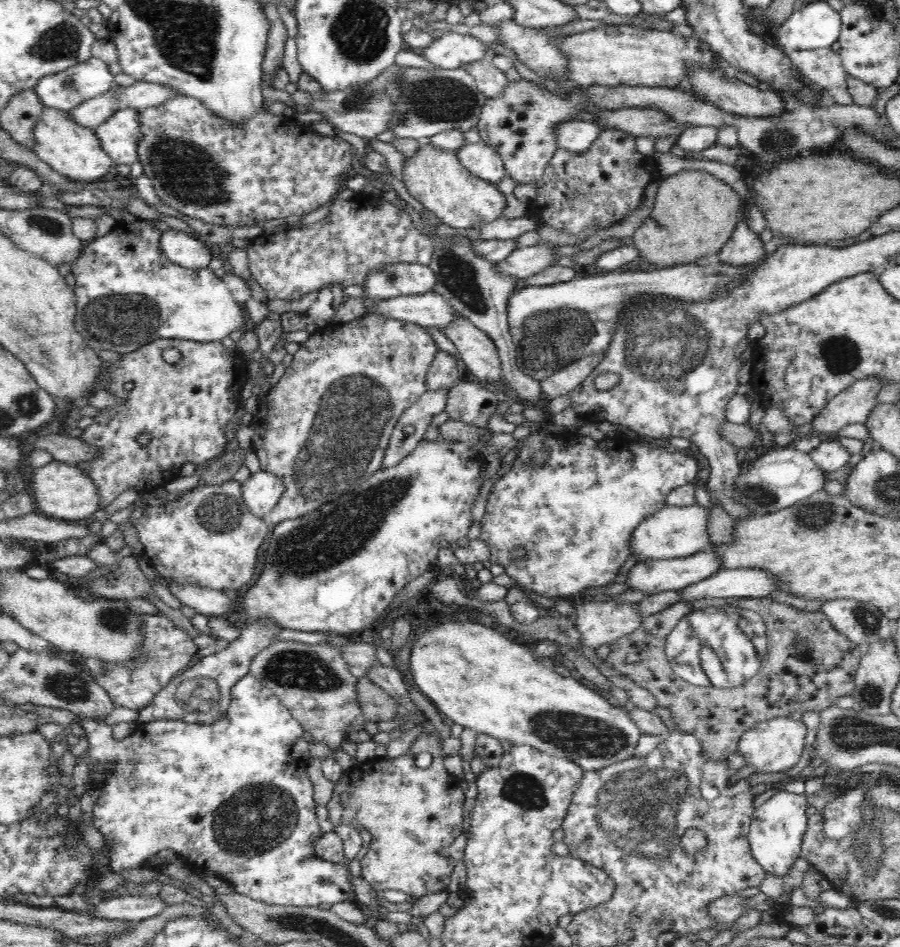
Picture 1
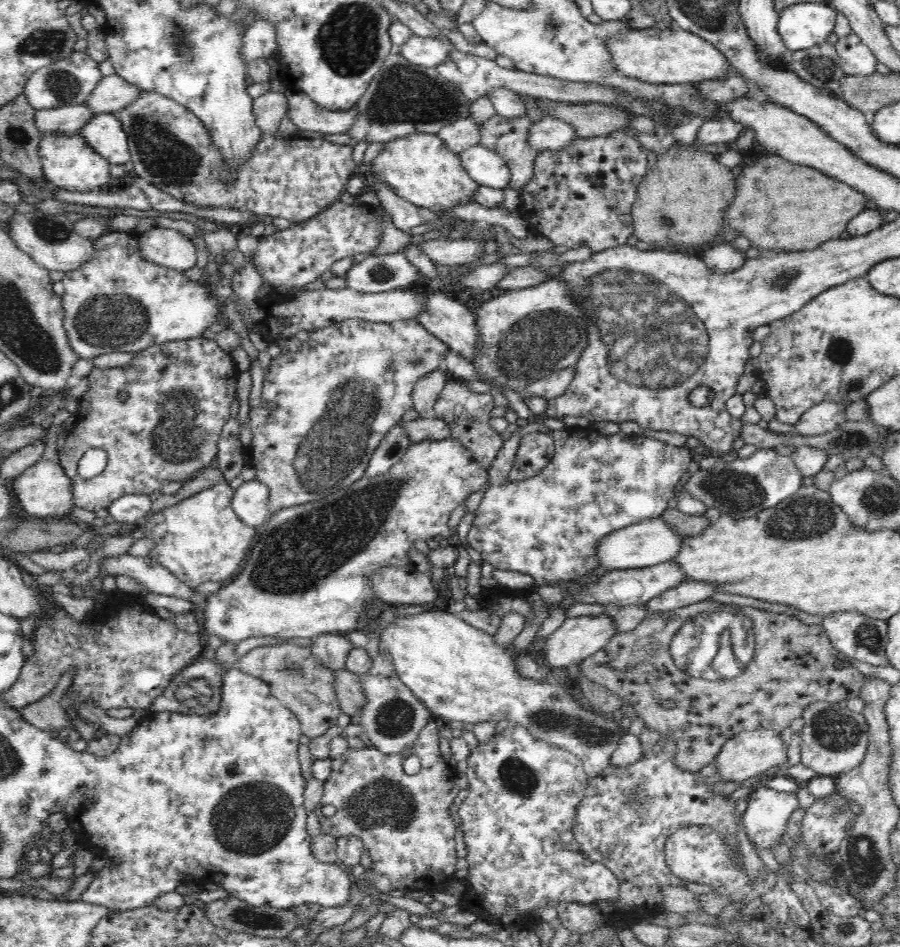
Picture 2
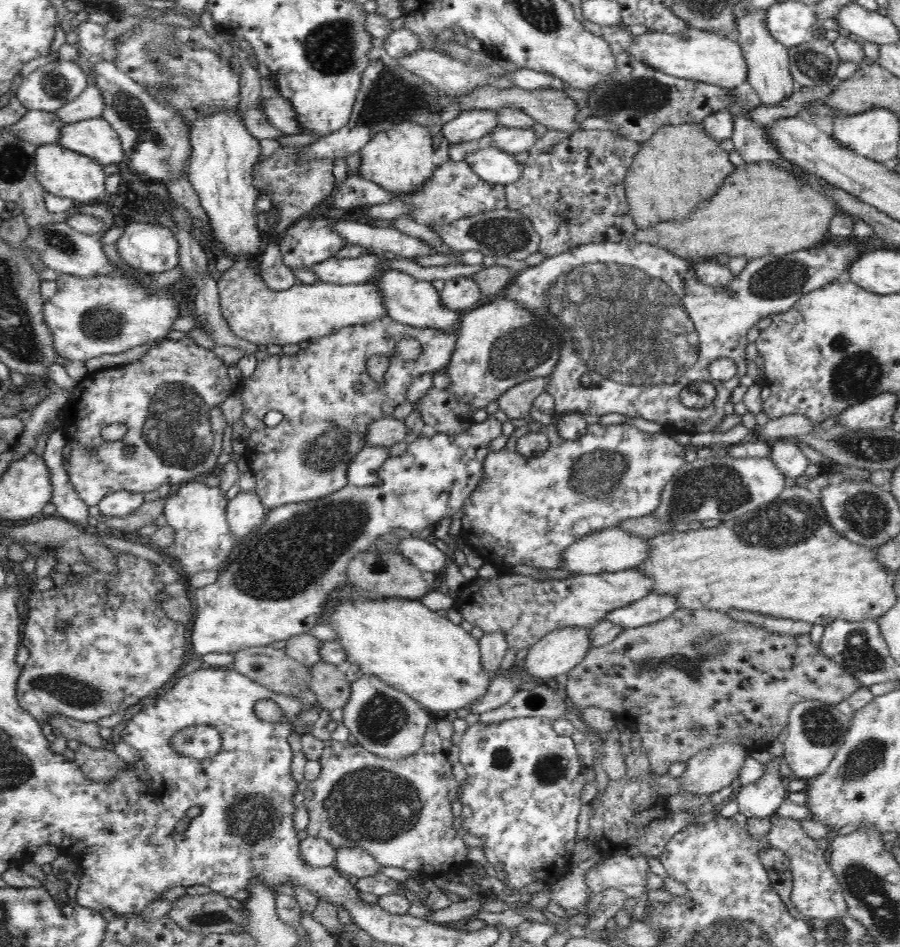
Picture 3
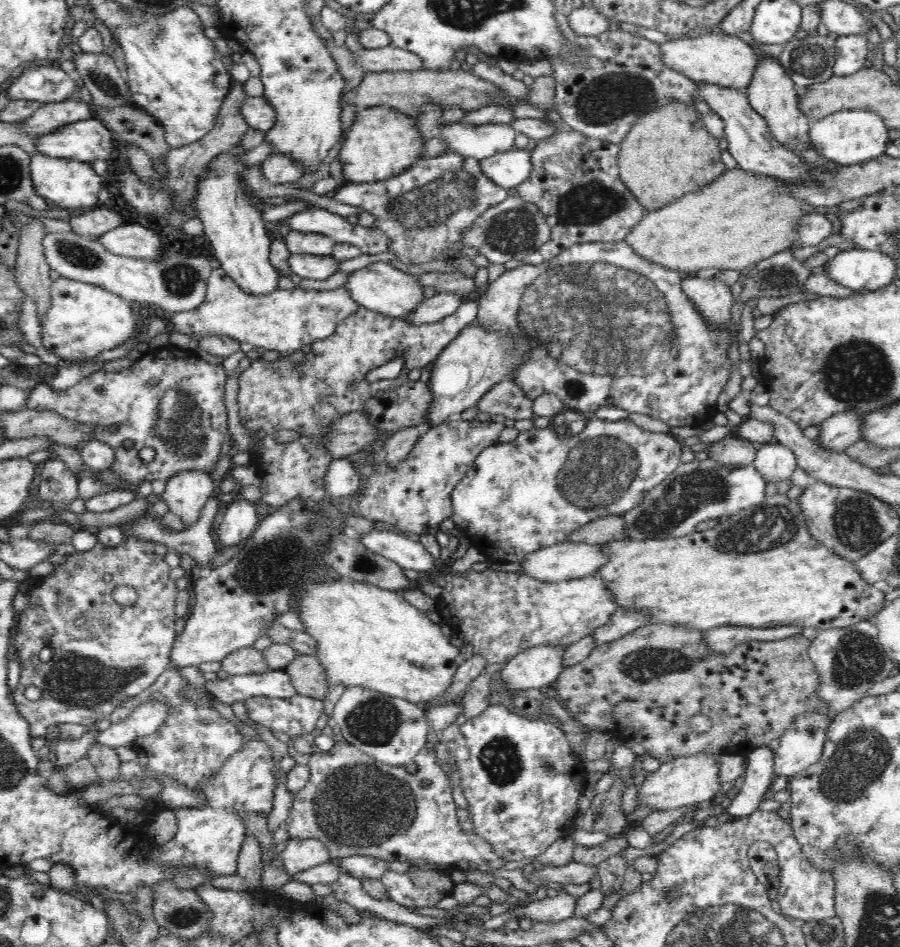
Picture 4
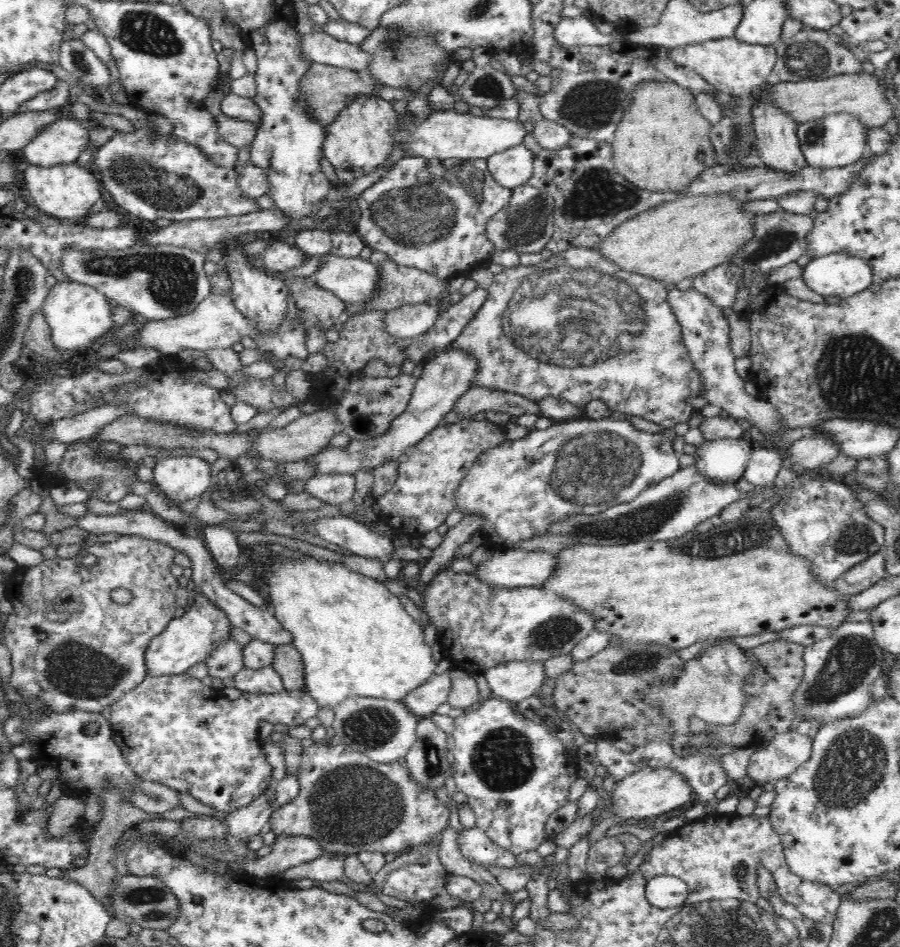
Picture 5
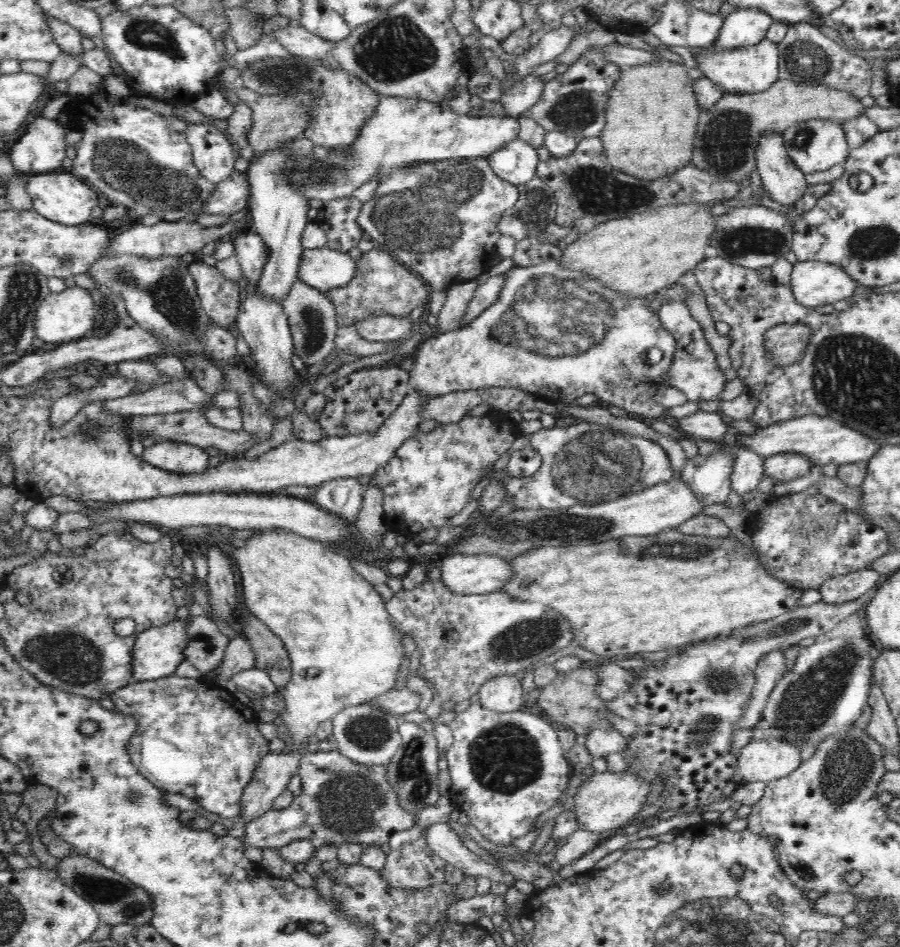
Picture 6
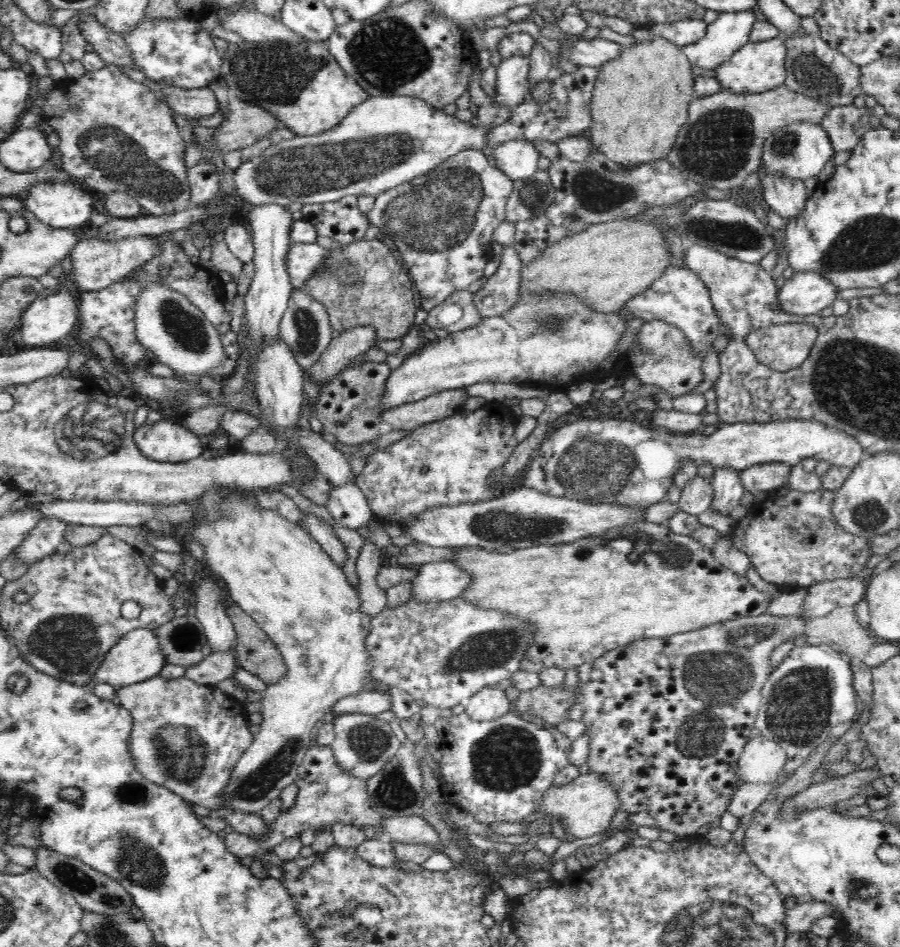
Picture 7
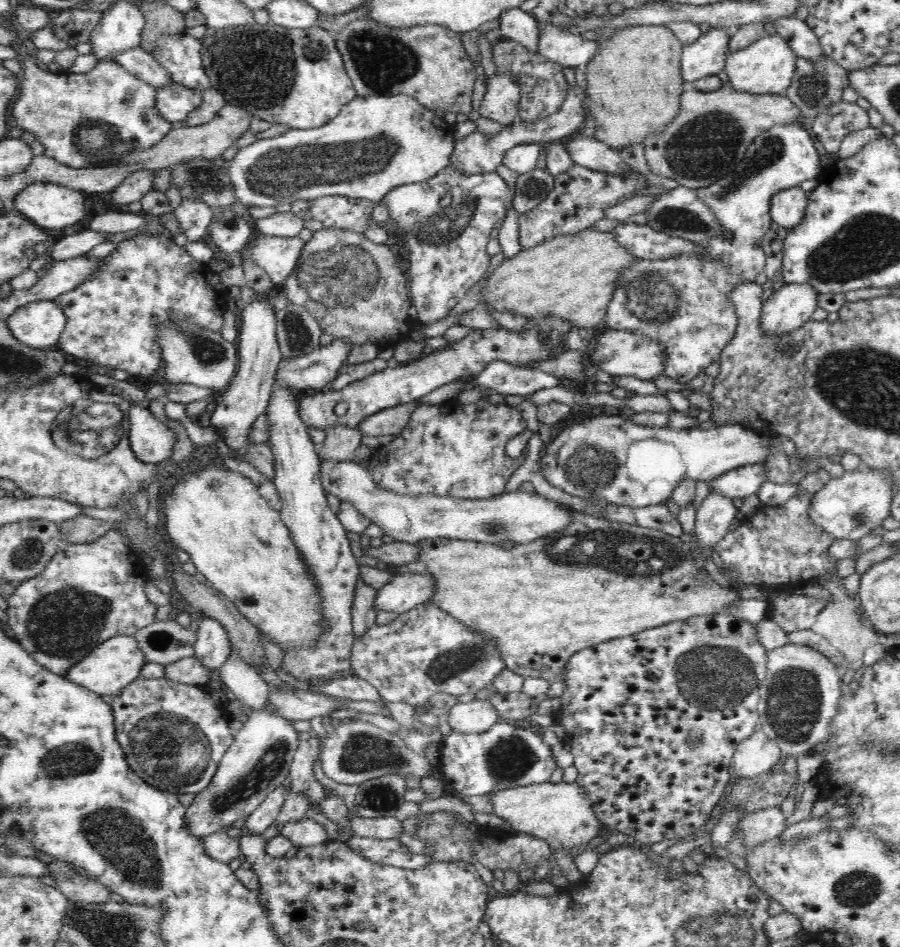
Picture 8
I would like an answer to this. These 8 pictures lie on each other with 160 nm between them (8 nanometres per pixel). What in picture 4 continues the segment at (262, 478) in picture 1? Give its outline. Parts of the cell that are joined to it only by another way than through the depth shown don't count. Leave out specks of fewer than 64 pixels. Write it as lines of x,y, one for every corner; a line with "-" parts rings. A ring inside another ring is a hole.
235,497
218,528
218,547
238,545
250,538
259,526
255,503

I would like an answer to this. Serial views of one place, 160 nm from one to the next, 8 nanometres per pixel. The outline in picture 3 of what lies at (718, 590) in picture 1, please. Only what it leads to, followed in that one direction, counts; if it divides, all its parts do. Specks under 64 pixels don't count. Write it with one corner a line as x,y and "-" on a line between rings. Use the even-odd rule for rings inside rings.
653,592
637,602
612,610
606,614
604,620
621,626
623,630
628,630
628,628
638,628
638,626
652,624
652,622
660,622
671,616
676,610
678,610
678,605
676,605
674,597

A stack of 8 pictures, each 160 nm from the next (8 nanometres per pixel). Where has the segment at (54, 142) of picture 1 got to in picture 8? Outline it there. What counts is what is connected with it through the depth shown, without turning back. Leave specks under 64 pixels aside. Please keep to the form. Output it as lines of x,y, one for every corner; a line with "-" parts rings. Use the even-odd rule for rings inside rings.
35,182
20,189
9,206
42,229
75,226
84,216
85,193
56,183

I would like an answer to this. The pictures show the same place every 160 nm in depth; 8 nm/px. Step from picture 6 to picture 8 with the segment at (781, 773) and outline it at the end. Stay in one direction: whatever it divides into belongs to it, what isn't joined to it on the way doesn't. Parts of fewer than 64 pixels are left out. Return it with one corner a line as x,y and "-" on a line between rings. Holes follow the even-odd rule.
758,728
746,740
738,744
732,757
731,770
735,778
761,775
773,768
780,759
778,744

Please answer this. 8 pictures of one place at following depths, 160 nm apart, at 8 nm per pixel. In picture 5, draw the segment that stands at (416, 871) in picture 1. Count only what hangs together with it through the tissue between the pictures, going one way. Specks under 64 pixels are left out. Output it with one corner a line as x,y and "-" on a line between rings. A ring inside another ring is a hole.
330,739
304,749
297,777
300,785
298,796
271,814
270,830
276,837
307,836
317,840
328,855
341,859
362,851
398,855
411,846
431,843
432,839
440,841
441,830
449,827
450,809
436,797
434,788
424,790
410,778
405,758
389,763
374,762
367,754
-
477,826
464,828
458,835
458,847
473,863
482,866
518,867
516,855
492,842

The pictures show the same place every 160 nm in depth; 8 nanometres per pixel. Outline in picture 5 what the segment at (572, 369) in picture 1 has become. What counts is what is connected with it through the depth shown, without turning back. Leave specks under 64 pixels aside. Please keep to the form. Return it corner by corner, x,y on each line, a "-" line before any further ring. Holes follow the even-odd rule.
472,386
462,396
459,396
451,411
466,418
466,416
486,410
506,412
509,416
519,417
522,414
540,416
540,407
536,401
513,392
480,386

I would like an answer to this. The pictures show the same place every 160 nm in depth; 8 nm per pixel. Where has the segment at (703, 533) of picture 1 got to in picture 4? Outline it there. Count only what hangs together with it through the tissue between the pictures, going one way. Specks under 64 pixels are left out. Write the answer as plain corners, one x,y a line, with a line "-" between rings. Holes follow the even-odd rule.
562,543
542,548
521,560
521,573
550,583
594,576
609,557
602,546

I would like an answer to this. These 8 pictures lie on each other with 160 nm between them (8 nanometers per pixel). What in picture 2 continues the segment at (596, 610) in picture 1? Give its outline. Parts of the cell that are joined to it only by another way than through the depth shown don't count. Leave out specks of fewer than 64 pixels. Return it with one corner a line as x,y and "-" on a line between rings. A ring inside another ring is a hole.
611,615
567,617
546,640
535,650
541,664
551,668
562,668
578,664
598,652
615,635
615,624

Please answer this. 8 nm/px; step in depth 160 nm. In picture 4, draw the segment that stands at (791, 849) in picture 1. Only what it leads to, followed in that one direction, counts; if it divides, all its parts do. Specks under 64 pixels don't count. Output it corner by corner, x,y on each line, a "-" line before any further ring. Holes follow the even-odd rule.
769,746
756,748
747,754
745,780
735,798
724,811
735,817
752,814
760,802
772,796
768,790
775,779
774,755

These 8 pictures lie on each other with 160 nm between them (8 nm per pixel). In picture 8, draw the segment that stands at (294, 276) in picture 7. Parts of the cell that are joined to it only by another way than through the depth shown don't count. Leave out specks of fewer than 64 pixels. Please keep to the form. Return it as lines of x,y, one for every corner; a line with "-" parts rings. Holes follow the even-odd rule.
259,235
252,237
246,248
256,265
260,266
278,286
298,266
305,242
299,237

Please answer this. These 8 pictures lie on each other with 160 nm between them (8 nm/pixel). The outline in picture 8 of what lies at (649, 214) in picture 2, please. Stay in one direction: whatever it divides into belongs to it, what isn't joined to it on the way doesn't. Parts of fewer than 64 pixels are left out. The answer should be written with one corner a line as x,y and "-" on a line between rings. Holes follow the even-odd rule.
635,25
629,28
625,27
624,30
618,30
614,36
610,38
602,38
600,46
598,46
598,52
596,56
588,62
588,65
584,67
587,80
587,93
588,101
590,104
590,114
595,119
596,133
594,138
602,141
612,147
612,149
620,152
624,146
632,144
643,143
643,140
648,138
648,136
654,136
654,134
660,134
666,130
668,124
672,124
672,120
678,116
678,111
680,108
680,95
688,87
682,78
681,70
681,60
682,60
682,50
684,46
680,43
680,40
676,38
675,33
664,25

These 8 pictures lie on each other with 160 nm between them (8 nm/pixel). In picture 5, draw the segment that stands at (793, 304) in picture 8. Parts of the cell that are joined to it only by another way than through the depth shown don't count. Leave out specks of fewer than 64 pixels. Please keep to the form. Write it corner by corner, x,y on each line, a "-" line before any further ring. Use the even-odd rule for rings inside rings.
846,254
814,257
803,268
801,276
806,286
823,297
848,298
877,281
866,261

